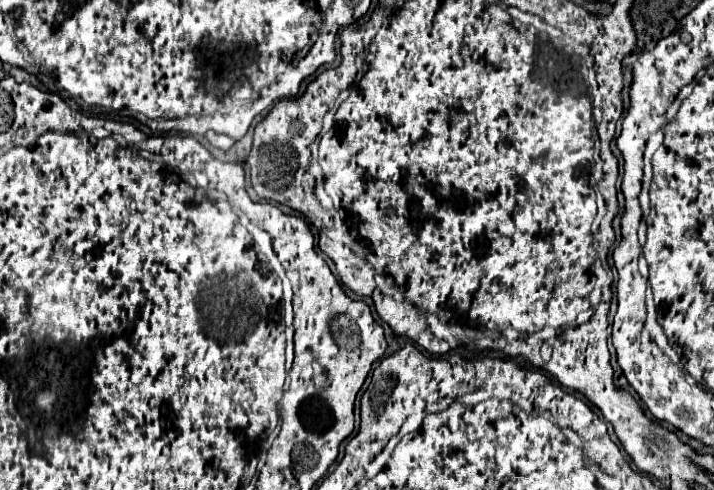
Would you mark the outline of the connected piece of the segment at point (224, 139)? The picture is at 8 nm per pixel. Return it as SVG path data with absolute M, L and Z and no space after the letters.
M214 131L206 133L206 137L208 137L208 141L210 141L214 147L220 147L220 149L230 149L230 147L236 143L232 137L228 137L228 135L218 135L218 133L214 133Z

